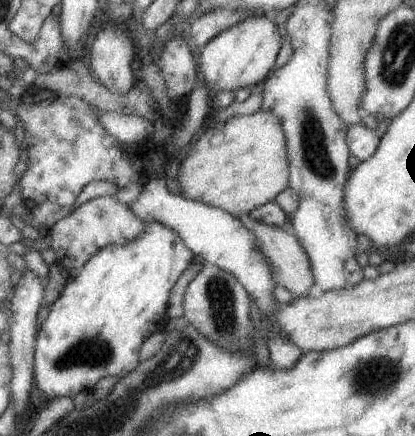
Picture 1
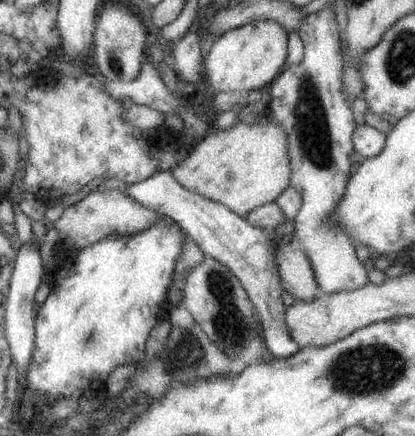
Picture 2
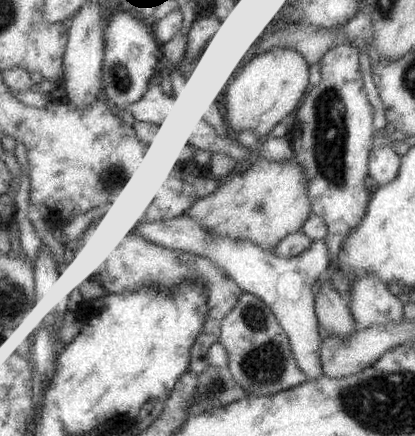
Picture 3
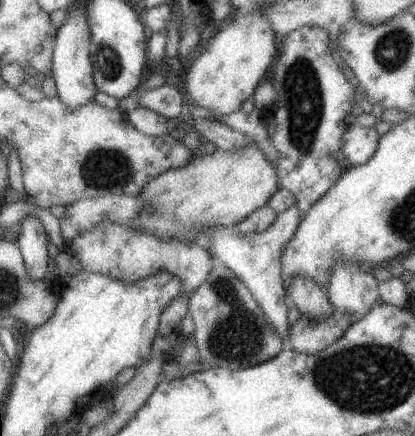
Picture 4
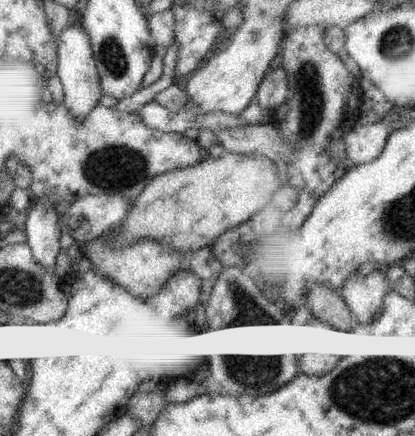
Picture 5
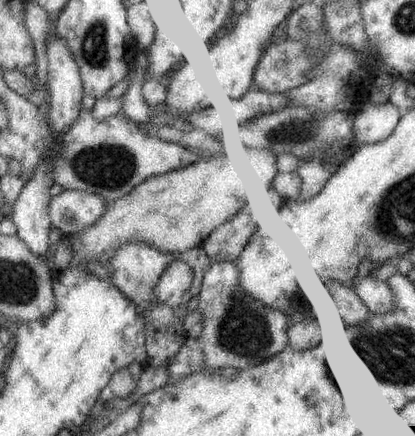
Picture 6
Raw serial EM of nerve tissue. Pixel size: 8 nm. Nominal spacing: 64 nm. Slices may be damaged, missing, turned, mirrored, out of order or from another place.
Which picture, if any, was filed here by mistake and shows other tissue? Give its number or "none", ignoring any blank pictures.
none

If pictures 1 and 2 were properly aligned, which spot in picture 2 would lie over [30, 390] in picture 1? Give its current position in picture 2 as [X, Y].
[30, 385]

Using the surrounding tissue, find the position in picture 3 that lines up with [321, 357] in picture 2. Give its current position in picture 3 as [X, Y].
[350, 387]

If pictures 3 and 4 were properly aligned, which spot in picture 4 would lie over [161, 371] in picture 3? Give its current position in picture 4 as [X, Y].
[128, 343]

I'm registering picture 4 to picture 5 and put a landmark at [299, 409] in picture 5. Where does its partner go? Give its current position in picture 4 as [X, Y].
[285, 388]

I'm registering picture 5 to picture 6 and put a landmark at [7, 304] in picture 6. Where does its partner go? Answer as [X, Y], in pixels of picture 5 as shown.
[16, 305]

